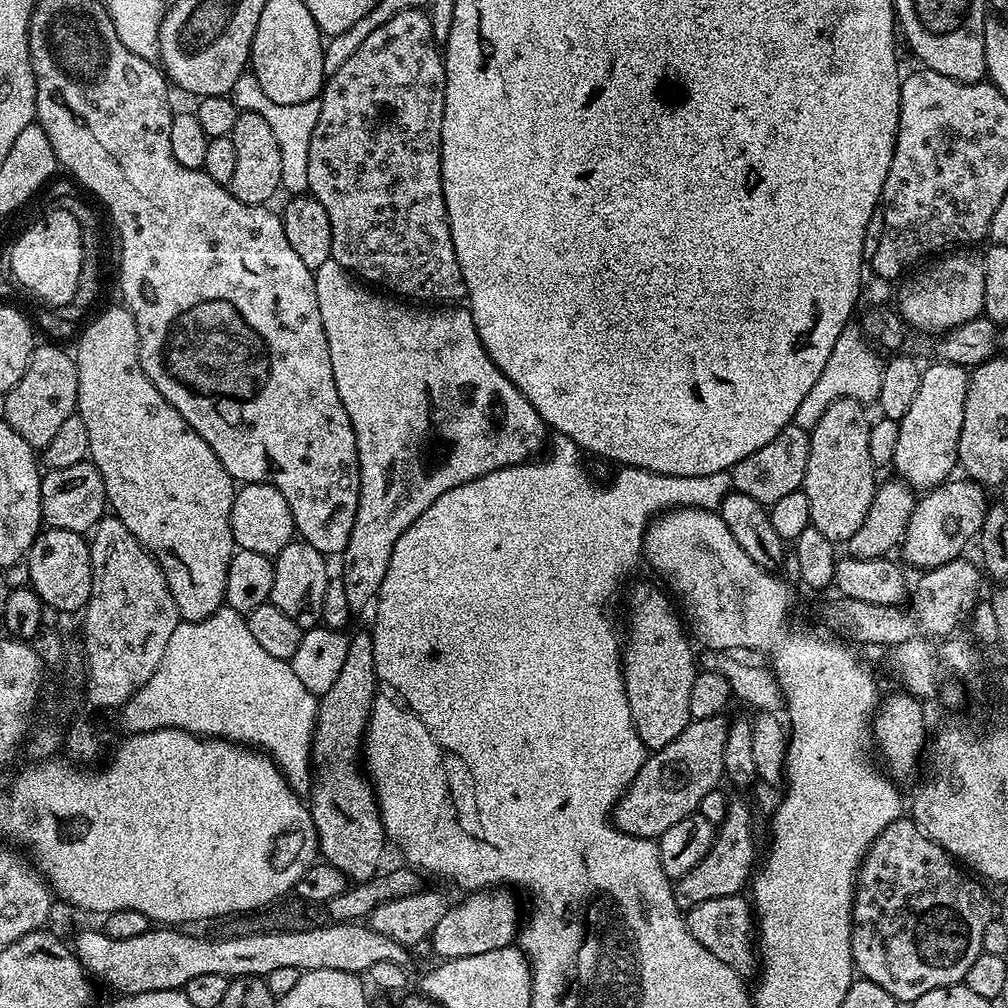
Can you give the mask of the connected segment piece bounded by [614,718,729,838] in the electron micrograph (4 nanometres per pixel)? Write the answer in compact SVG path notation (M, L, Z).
M720 718L708 720L693 719L682 730L682 734L675 736L664 748L657 748L645 759L638 775L632 779L628 791L616 802L614 809L614 824L621 832L628 832L632 836L646 836L658 838L674 822L682 822L682 818L693 815L699 809L702 798L708 791L715 789L720 783L720 775L725 775L723 762L723 748L727 740L727 723Z

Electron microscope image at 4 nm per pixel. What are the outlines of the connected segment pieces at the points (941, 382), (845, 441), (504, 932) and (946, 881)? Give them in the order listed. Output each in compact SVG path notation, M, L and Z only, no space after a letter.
M939 362L925 367L920 373L918 392L914 394L914 402L910 402L910 410L898 421L898 450L894 450L891 467L896 468L895 475L913 490L927 490L943 484L949 479L952 467L957 467L956 440L959 438L960 423L963 416L965 385L960 380L961 365L951 362Z
M843 396L830 402L826 414L822 414L822 418L818 418L818 422L810 429L810 458L806 462L806 478L802 491L806 494L806 502L810 502L811 527L822 530L822 534L826 534L826 538L833 542L847 542L854 530L862 526L862 518L866 516L866 510L870 508L878 487L878 468L872 463L868 445L870 420L864 417L864 408L861 401Z
M497 886L465 895L461 904L453 903L434 927L430 937L433 953L446 960L457 960L470 954L487 954L489 950L509 947L522 928L520 908L511 894L507 887Z
M911 819L896 820L876 837L876 841L868 849L868 855L865 856L863 864L860 865L856 877L856 897L852 899L852 962L855 971L863 979L878 982L878 986L882 986L882 990L886 990L886 994L890 994L898 1002L904 1002L904 1000L911 1002L922 998L922 994L927 994L929 990L938 990L942 986L959 984L963 981L966 970L970 970L974 958L978 958L984 950L982 930L986 930L990 919L988 900L984 897L983 886L979 884L981 881L975 875L967 876L963 870L965 871L953 857L949 856L942 845L936 844L930 837L925 836Z

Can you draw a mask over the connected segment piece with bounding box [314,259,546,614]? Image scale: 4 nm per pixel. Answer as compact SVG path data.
M334 259L322 262L322 266L318 266L314 270L314 275L316 277L314 290L318 294L318 311L322 314L322 330L326 330L326 346L330 346L330 366L334 366L334 386L338 386L338 398L342 398L342 406L346 406L346 414L350 418L350 426L354 426L358 446L360 497L354 518L354 530L350 530L350 542L344 547L342 553L342 559L344 559L342 579L346 586L346 598L350 602L353 613L360 614L367 604L369 607L379 596L382 578L386 578L386 566L390 566L390 554L394 550L394 542L398 542L398 538L402 538L402 534L407 528L435 500L442 498L442 494L446 494L466 482L482 478L494 470L502 470L515 464L526 464L533 458L539 457L546 448L546 436L544 440L546 425L543 418L534 410L534 406L530 406L530 402L522 394L522 390L518 390L518 386L514 386L514 382L510 382L510 378L506 378L506 374L502 374L502 370L498 370L498 366L494 366L490 354L478 338L474 318L467 307L409 306L407 303L397 302L395 299L373 290L367 283L361 282Z

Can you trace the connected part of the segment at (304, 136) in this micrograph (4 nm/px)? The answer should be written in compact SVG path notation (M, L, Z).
M245 74L238 78L234 89L236 107L241 112L262 114L266 122L270 122L270 130L274 130L274 138L278 142L278 150L282 150L282 182L281 189L293 197L300 198L308 192L308 171L310 167L310 138L314 135L314 126L318 123L319 99L302 102L298 105L282 105L272 102L263 93L256 78Z

